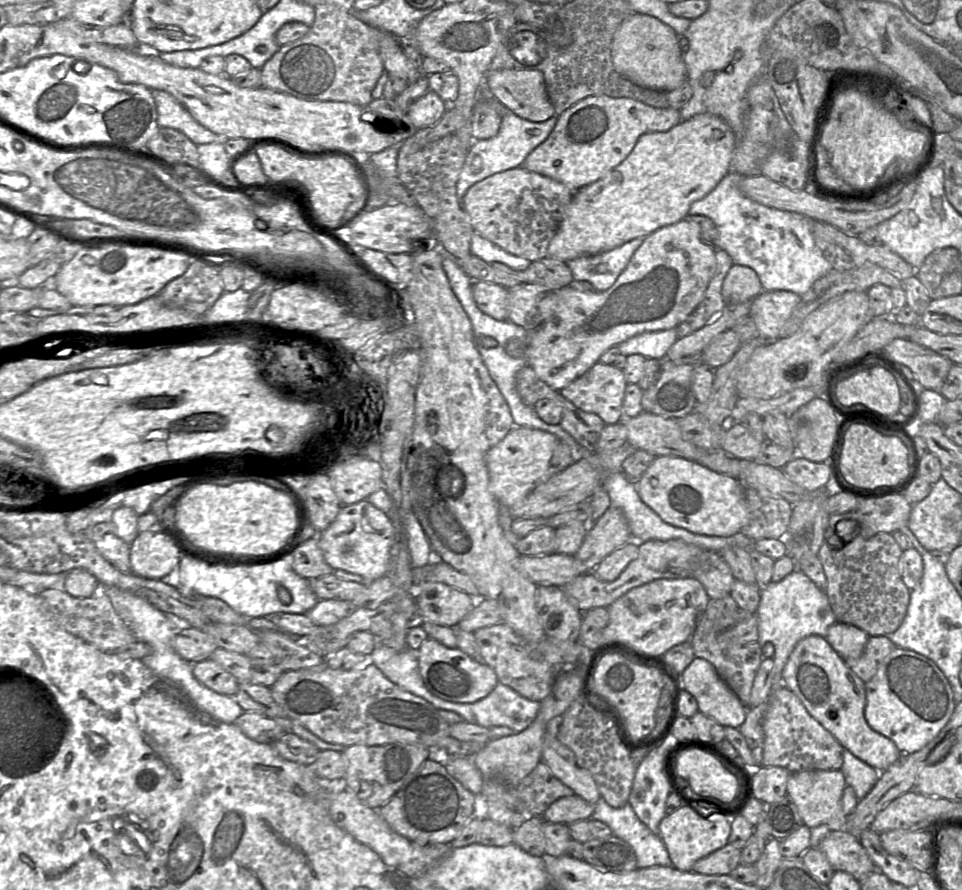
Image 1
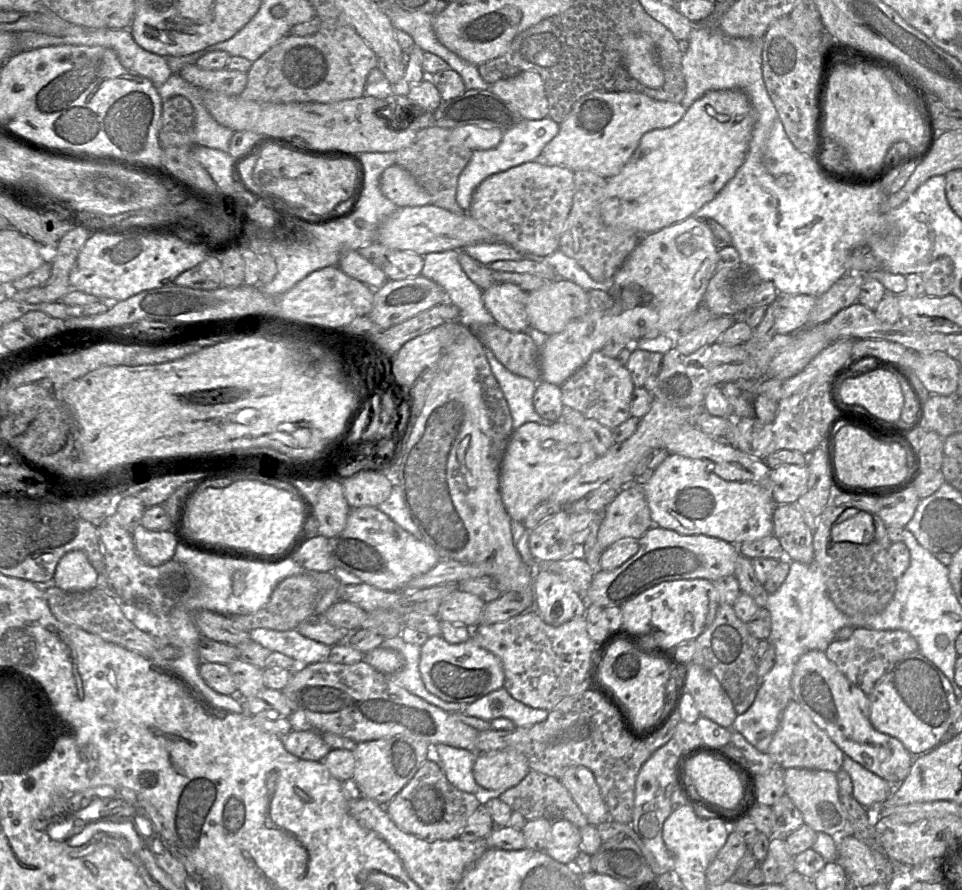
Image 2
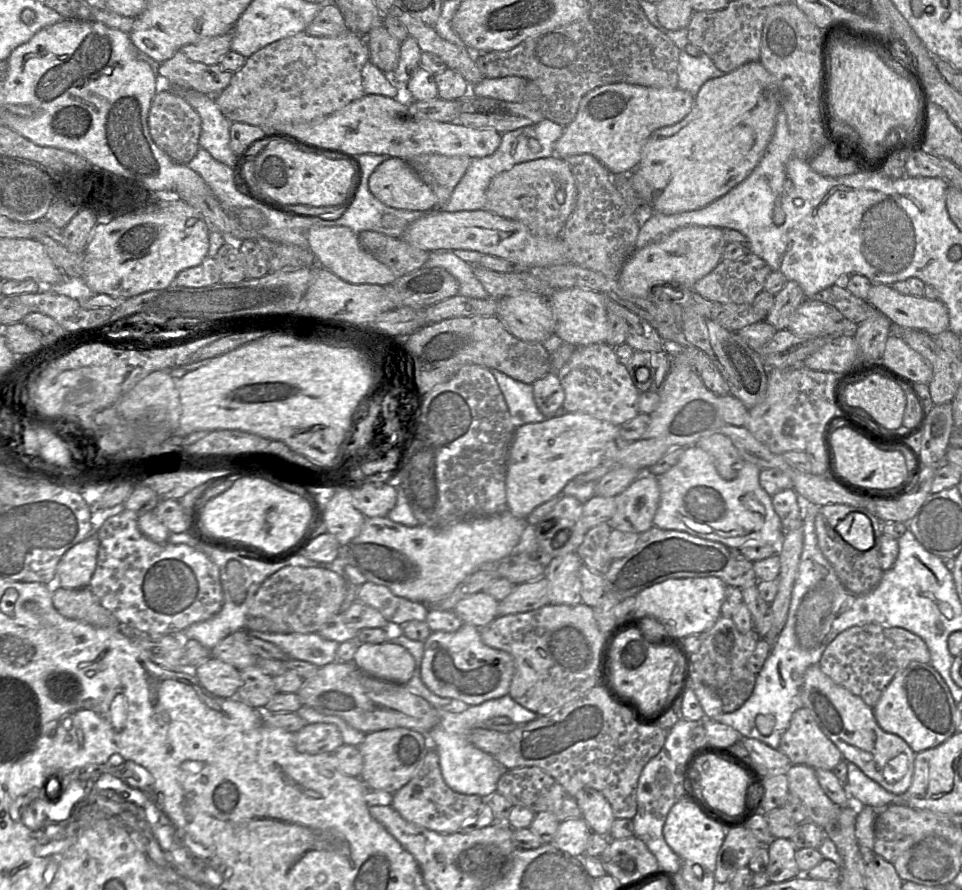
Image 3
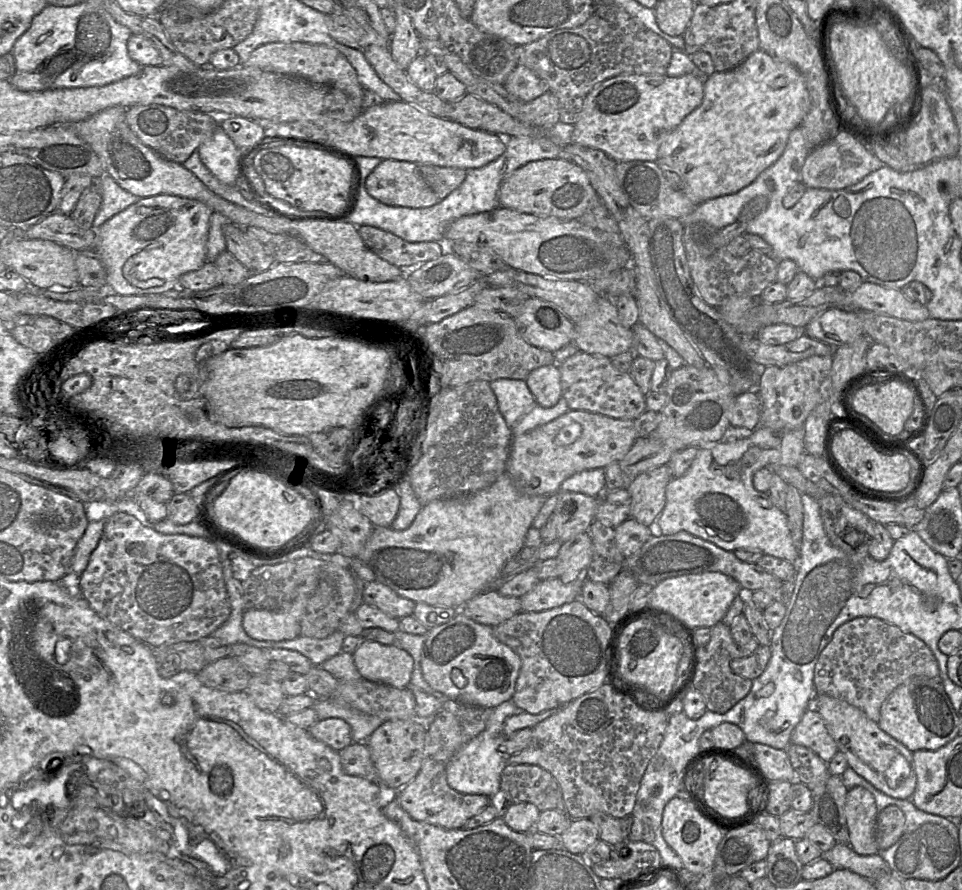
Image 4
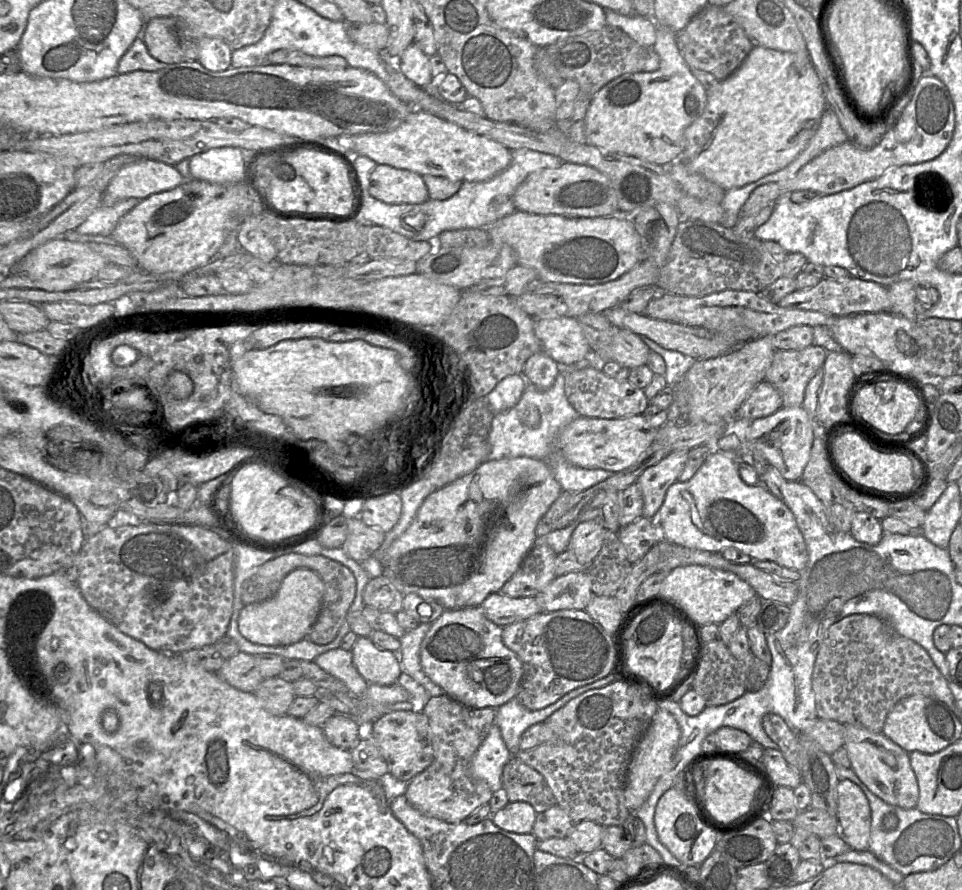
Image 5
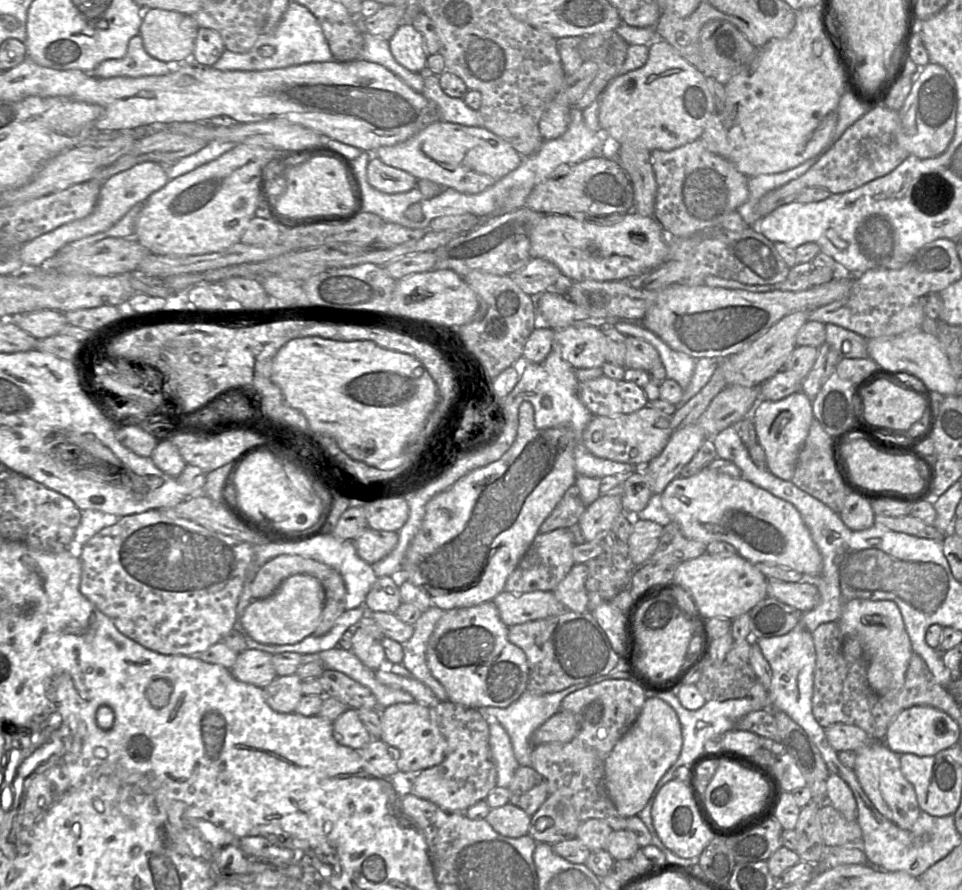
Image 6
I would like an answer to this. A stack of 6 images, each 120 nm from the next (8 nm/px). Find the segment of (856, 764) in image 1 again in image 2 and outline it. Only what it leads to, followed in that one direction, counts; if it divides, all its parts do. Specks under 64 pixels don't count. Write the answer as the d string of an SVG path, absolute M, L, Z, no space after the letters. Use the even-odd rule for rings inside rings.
M844 756L842 769L847 772L853 785L852 796L863 807L878 806L889 798L897 786L865 769L848 756Z

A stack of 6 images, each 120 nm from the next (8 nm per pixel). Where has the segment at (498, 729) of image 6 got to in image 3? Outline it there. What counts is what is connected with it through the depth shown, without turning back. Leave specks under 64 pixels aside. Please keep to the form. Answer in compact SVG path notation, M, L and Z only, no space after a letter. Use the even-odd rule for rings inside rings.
M509 694L497 699L485 701L479 705L469 706L462 712L446 714L441 725L435 726L429 734L429 745L439 755L439 765L445 783L455 792L467 795L479 795L488 799L497 790L497 783L505 770L496 758L486 753L469 740L469 733L481 723L495 717L508 717L513 723L525 724L539 715L517 703Z

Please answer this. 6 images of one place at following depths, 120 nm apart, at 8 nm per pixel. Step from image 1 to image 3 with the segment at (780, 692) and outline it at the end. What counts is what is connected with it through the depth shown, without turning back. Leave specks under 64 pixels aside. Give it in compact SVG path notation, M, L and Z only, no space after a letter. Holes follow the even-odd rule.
M804 707L794 712L787 730L781 737L778 750L789 758L792 765L807 765L814 769L832 771L843 759L839 749L826 737Z

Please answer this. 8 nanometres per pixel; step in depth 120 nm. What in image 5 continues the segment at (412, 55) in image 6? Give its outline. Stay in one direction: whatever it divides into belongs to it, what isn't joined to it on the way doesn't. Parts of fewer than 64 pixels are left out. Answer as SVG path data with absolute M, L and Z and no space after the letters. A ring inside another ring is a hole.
M415 43L404 50L397 63L403 75L418 87L429 87L435 81L429 57Z

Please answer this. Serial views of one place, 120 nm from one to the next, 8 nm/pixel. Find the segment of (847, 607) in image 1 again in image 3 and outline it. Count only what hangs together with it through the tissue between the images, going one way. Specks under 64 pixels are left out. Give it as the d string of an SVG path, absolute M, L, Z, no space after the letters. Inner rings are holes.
M828 504L816 508L815 531L822 554L831 564L841 583L848 591L856 595L863 595L873 591L879 585L884 573L879 563L880 537L884 533L883 522L880 519L863 507ZM852 512L864 513L872 522L876 543L870 550L860 551L854 548L843 540L836 531L838 523Z

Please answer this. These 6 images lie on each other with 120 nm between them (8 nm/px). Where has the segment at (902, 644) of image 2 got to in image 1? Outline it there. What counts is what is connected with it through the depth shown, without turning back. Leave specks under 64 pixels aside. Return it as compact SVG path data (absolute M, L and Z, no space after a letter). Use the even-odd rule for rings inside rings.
M885 635L870 636L860 657L844 661L866 683L875 675L882 660L896 648L897 646Z

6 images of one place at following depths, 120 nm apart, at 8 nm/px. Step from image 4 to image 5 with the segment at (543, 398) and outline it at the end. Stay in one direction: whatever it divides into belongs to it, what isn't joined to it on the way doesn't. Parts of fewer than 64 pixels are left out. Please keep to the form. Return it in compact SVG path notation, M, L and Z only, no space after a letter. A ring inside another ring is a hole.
M544 351L533 354L524 364L522 375L527 384L531 384L539 390L548 390L562 367L548 356Z

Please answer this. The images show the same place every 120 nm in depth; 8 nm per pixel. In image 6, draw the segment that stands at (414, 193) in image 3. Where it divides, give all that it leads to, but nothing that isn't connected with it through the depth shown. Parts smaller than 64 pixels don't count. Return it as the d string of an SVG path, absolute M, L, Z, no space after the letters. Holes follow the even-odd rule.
M373 155L367 166L367 180L373 188L387 194L408 192L418 182L410 173L388 166Z

